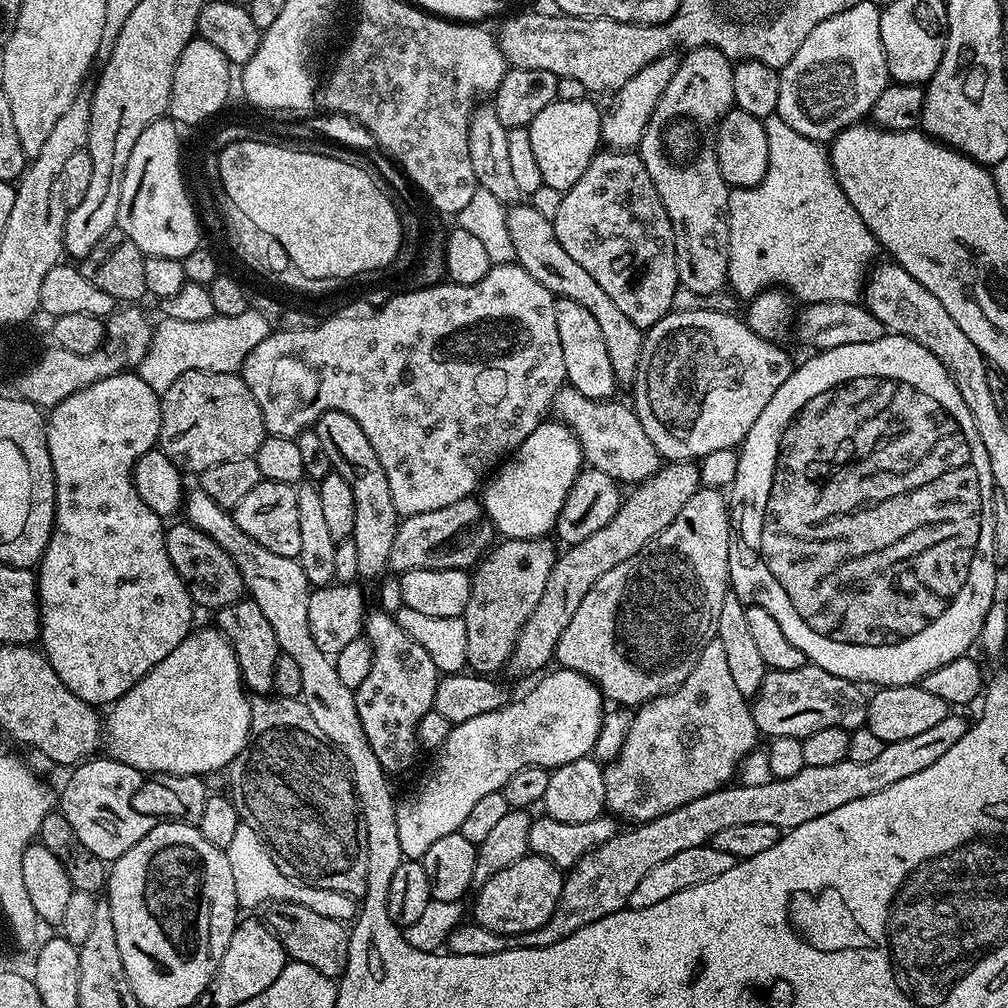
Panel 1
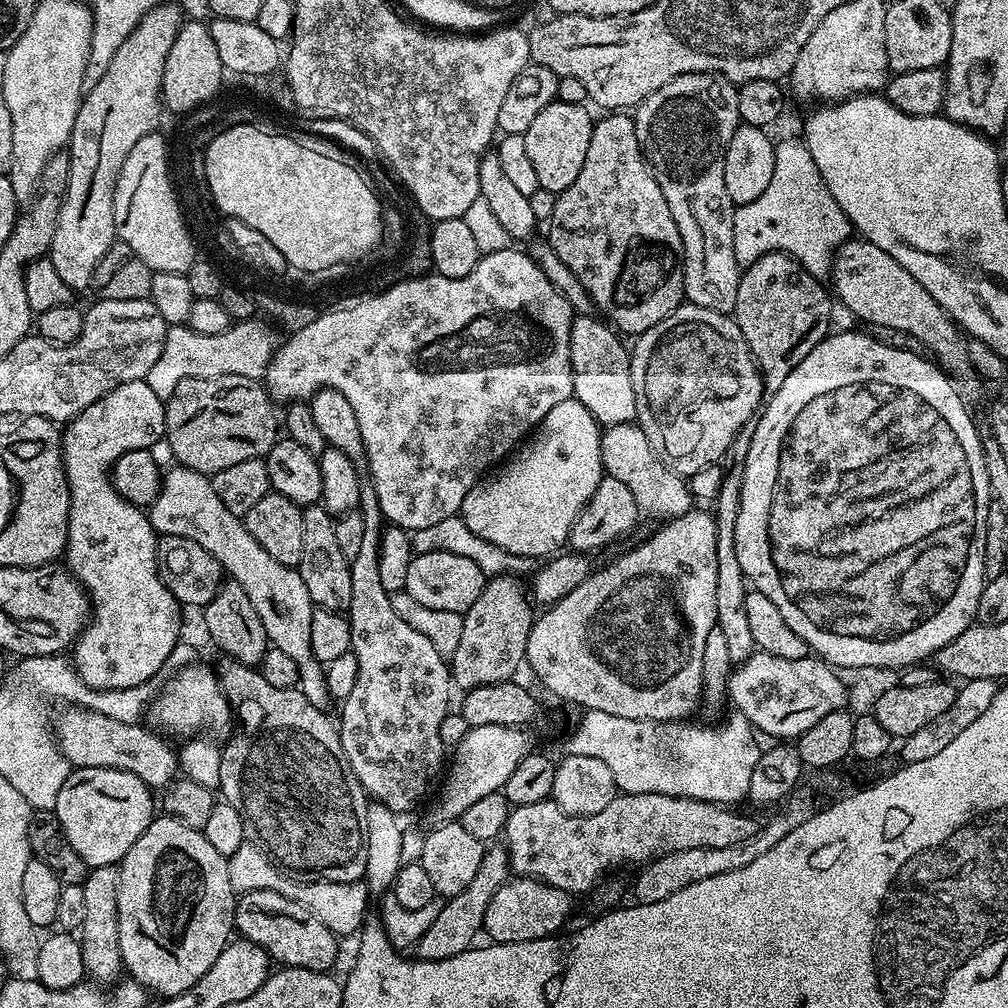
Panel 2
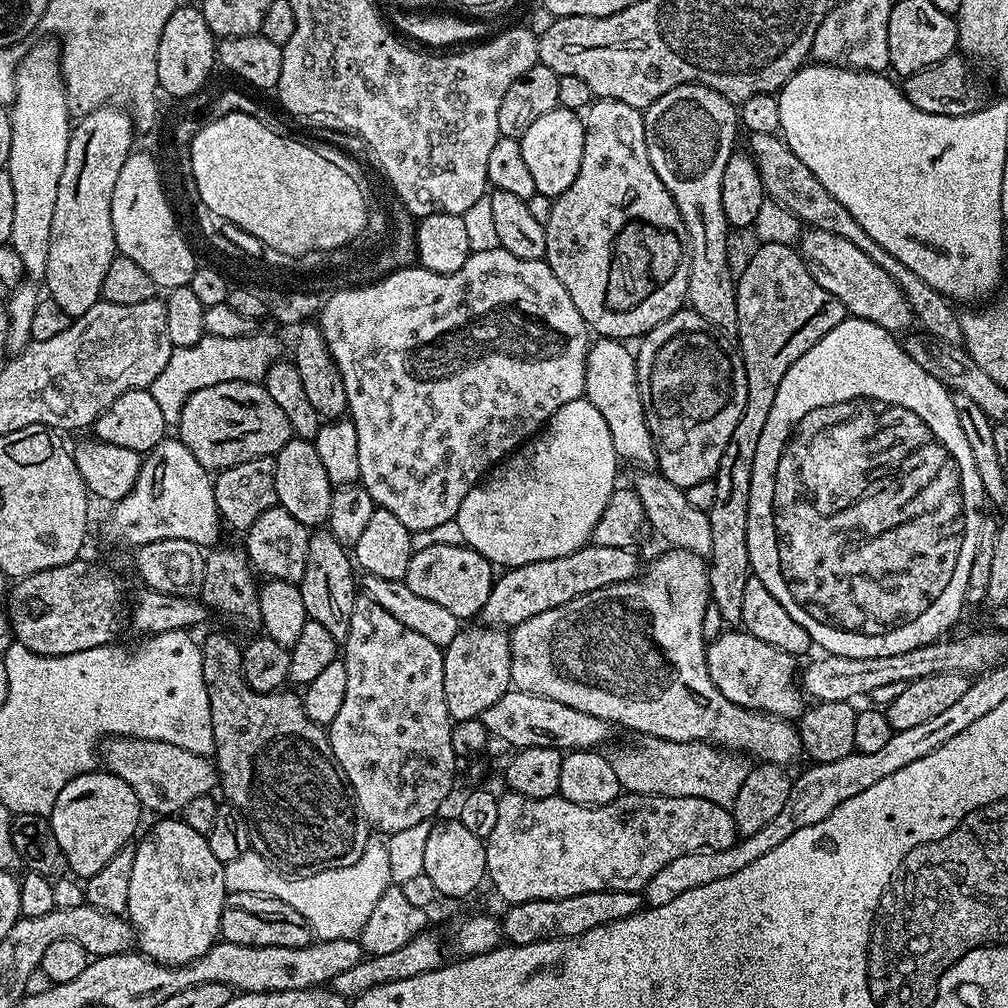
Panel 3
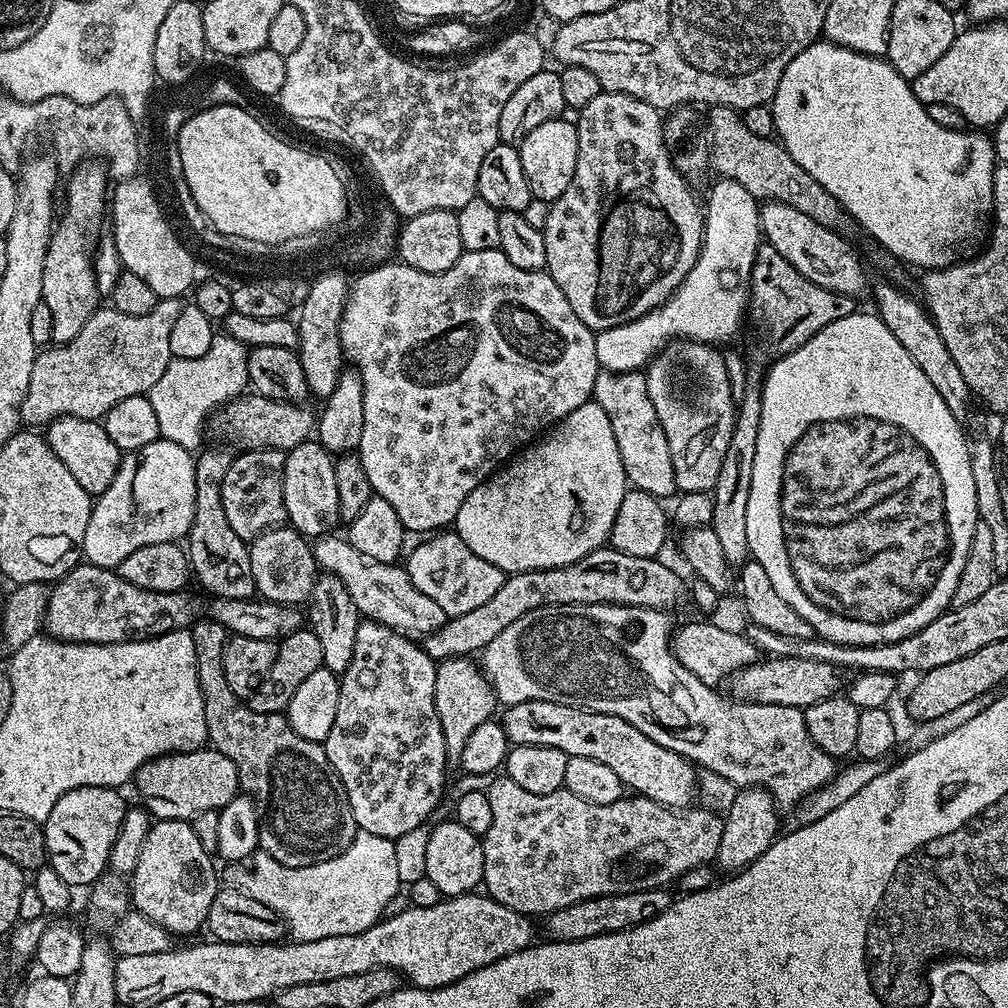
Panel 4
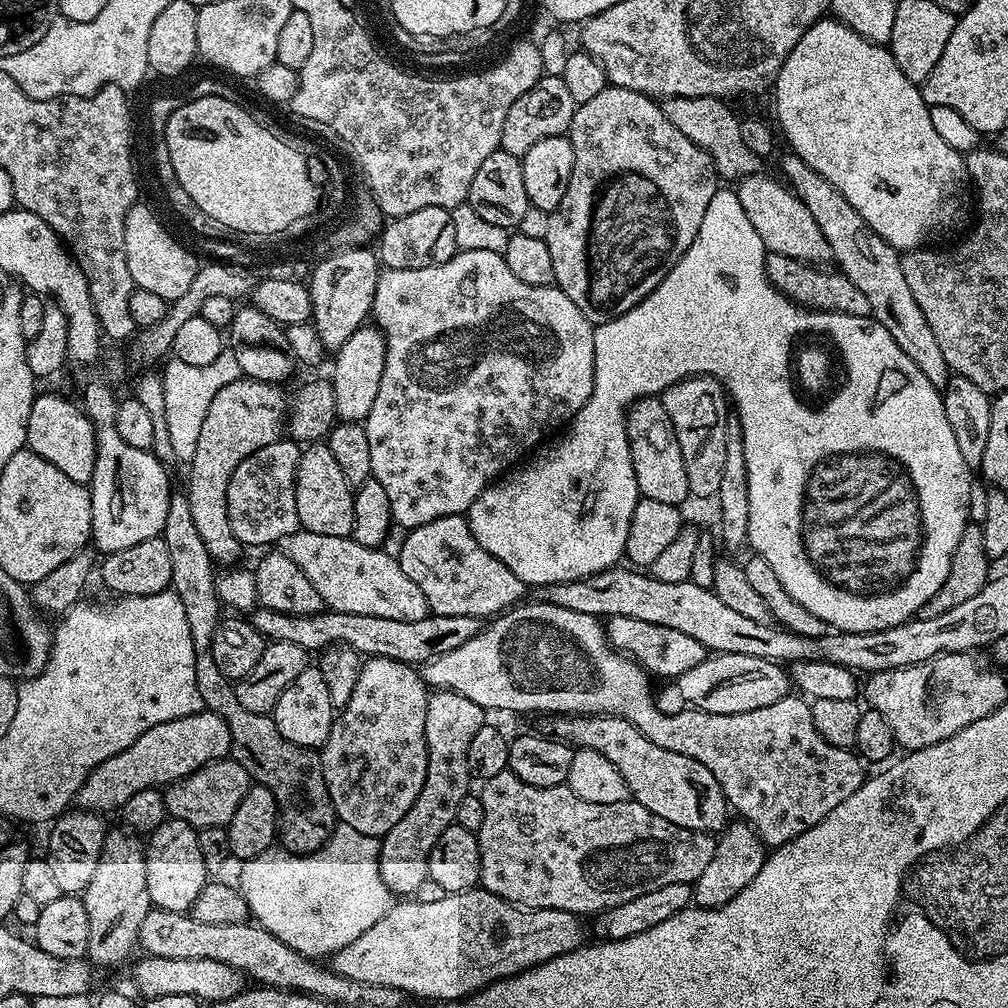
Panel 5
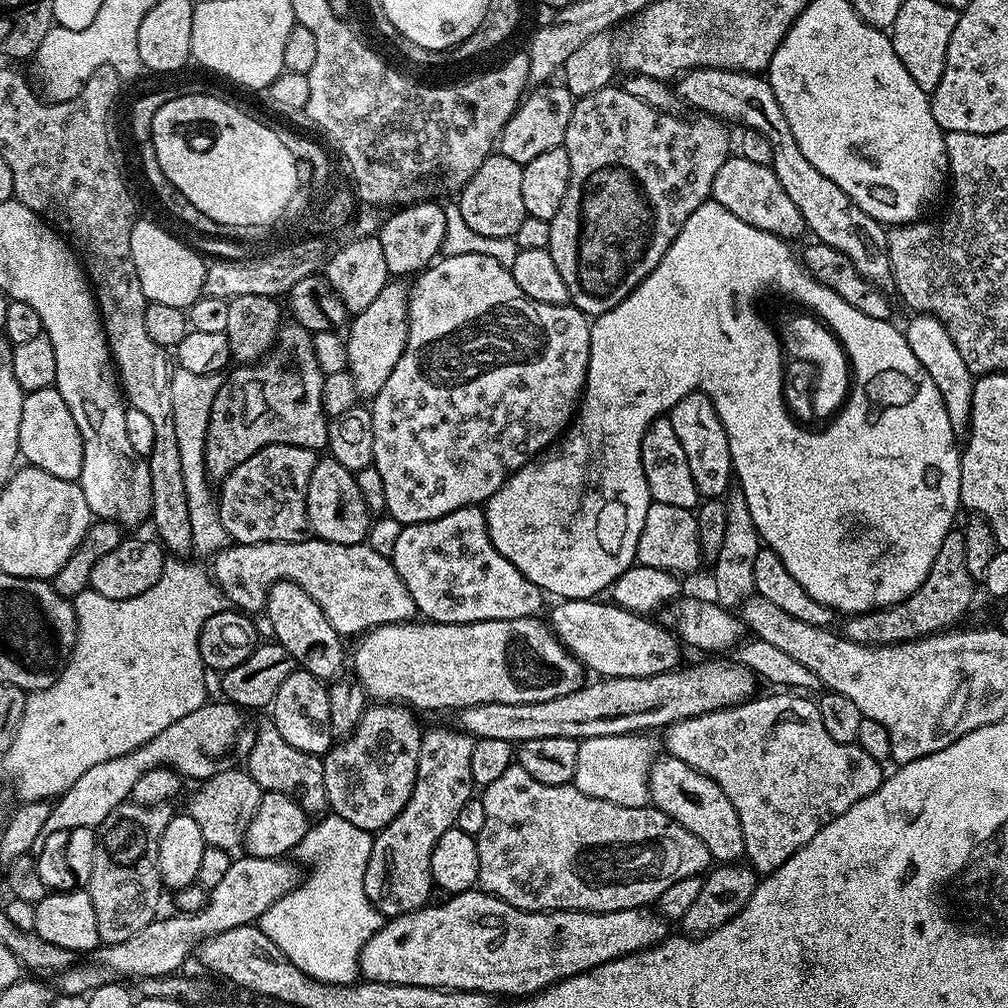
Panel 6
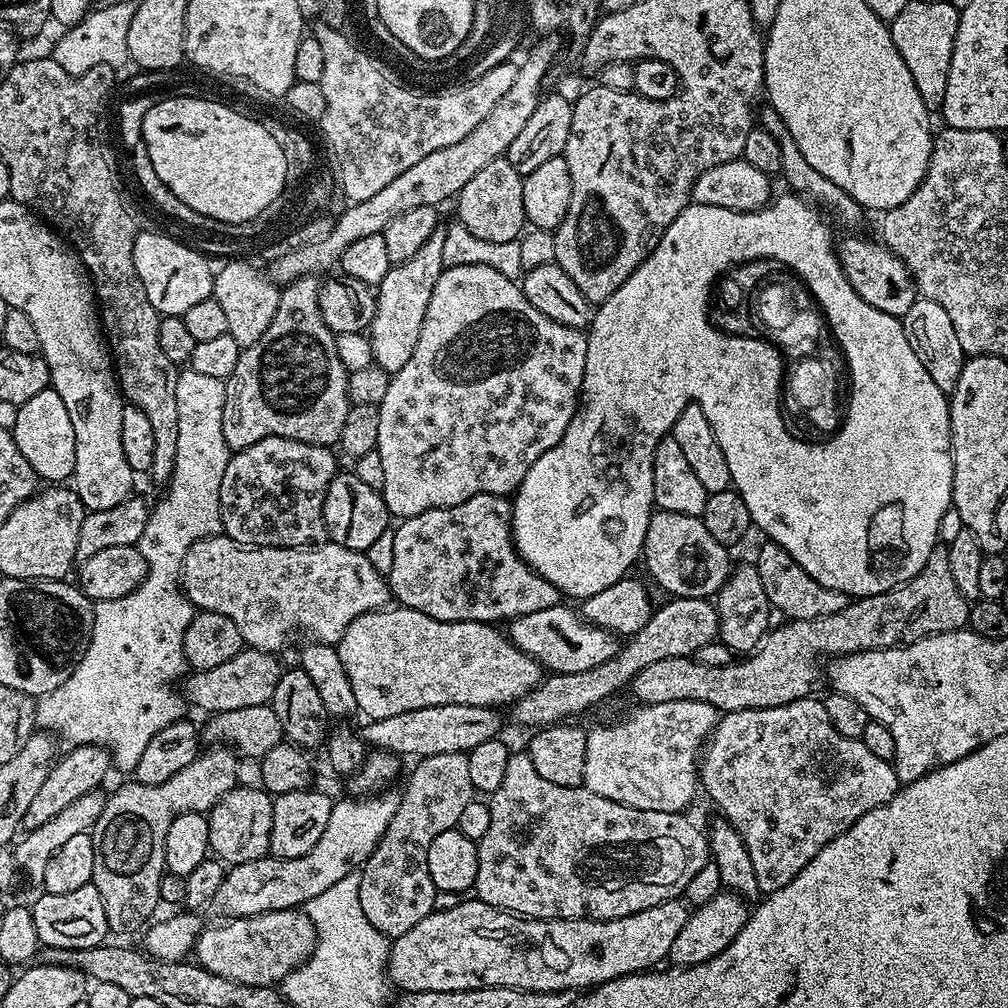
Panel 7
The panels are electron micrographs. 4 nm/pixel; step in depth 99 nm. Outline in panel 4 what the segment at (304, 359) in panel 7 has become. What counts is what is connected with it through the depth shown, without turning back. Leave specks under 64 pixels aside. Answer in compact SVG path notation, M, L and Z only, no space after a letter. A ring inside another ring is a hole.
M227 447L206 448L199 453L201 456L195 457L194 522L186 537L186 551L188 562L192 565L192 576L209 592L209 597L255 597L257 591L254 578L250 574L248 544L238 538L238 534L234 534L234 529L226 519L226 509L222 507L222 478L226 478L226 470L230 470L233 453Z

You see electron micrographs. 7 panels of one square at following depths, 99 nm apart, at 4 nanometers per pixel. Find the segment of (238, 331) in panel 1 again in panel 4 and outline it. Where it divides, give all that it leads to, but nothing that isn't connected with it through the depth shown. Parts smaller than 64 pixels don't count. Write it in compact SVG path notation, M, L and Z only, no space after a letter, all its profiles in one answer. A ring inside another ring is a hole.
M227 334L213 335L210 348L200 358L176 358L166 366L162 378L146 393L158 417L161 437L189 450L201 447L204 419L211 417L221 404L235 400L249 387L248 345Z

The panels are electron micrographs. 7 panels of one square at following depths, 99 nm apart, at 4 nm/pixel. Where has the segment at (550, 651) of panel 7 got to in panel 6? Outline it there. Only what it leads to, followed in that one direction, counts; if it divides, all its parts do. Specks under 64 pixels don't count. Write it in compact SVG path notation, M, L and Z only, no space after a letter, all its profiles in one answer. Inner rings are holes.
M599 599L560 600L552 612L550 627L565 648L600 678L646 678L681 667L679 639L663 623L647 615L636 615L613 602L599 604Z

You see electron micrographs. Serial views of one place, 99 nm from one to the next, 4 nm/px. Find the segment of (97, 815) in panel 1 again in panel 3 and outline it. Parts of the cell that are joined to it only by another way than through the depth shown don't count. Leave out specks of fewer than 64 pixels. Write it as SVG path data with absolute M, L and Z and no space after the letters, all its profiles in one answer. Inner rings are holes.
M93 770L66 782L62 794L58 794L54 802L50 823L62 854L66 854L68 872L76 878L98 874L118 850L133 843L132 835L140 824L140 812L142 805L134 790L113 772Z

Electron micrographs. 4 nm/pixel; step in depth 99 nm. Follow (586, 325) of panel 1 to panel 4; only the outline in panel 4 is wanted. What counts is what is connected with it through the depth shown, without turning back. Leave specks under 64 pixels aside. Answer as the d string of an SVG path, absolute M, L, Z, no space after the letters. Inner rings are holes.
M601 370L596 375L592 400L602 410L606 410L606 418L610 418L610 430L614 430L614 442L618 442L618 454L622 458L629 485L657 498L675 497L678 489L674 478L674 462L670 462L666 430L662 430L654 402L650 402L650 390L646 390L645 373Z

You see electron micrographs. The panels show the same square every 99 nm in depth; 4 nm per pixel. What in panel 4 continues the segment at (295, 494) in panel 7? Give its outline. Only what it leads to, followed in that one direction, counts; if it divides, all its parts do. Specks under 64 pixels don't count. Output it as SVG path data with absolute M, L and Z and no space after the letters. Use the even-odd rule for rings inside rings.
M250 448L239 454L233 455L230 470L226 470L226 478L222 478L222 507L226 509L226 519L234 529L234 534L238 534L238 538L245 542L251 542L266 530L279 528L287 521L286 498L282 498L285 453L277 448Z

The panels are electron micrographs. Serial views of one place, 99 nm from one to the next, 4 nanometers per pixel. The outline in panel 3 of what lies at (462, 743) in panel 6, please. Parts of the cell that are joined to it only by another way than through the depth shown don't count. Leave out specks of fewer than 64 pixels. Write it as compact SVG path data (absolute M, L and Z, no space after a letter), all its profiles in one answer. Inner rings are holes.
M487 626L461 627L460 633L450 642L450 646L443 649L444 654L444 701L446 710L453 721L475 720L480 718L484 711L493 706L498 698L512 688L512 675L510 674L510 646L512 641L509 633L502 628L489 628Z

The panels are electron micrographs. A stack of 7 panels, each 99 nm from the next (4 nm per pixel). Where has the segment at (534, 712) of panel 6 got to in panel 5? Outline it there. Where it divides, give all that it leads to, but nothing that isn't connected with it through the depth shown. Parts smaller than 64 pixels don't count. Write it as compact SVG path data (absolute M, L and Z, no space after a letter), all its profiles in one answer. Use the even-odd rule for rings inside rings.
M717 652L705 655L694 670L675 677L664 689L659 689L656 706L667 716L678 712L695 710L722 714L723 716L746 716L750 710L762 710L774 706L783 696L789 695L790 679L785 665L766 658L754 658L750 654Z

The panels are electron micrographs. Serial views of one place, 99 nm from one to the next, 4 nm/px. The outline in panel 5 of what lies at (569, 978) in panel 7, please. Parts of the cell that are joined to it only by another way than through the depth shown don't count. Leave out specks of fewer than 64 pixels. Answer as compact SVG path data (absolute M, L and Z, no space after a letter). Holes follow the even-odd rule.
M482 886L469 888L466 892L450 892L439 902L418 902L404 898L393 903L392 909L366 934L354 938L350 946L342 946L330 957L330 968L342 978L362 982L370 986L390 986L409 997L421 996L424 1000L463 1000L499 980L529 972L550 958L570 954L585 943L581 917L566 910L545 908L522 908L490 894Z

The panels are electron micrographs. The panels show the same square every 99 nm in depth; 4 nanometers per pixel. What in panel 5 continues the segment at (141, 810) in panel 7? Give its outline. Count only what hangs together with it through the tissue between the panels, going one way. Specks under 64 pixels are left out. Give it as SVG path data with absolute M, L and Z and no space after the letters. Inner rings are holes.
M123 827L105 831L102 850L98 862L94 866L94 874L90 874L90 882L84 887L82 899L86 906L86 923L90 930L87 959L97 969L116 968L137 947L138 926L142 926L142 918L151 912L154 905L146 890L146 844L137 833Z

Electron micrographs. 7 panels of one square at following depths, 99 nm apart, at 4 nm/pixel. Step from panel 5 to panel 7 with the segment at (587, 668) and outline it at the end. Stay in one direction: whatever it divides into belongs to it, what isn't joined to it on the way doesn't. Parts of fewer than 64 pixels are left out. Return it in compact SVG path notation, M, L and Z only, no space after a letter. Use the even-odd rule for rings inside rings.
M388 606L378 612L367 612L350 626L342 634L340 643L335 645L337 654L342 658L342 666L346 666L346 674L350 678L350 686L354 686L354 698L358 698L358 709L361 713L365 712L368 720L381 720L390 718L393 714L406 714L406 710L418 710L422 706L442 706L443 704L469 704L470 706L511 706L516 701L521 700L527 692L533 692L542 681L542 667L535 657L527 656L522 650L518 650L512 645L503 631L492 624L483 624L480 620L459 620L458 622L446 622L445 620L432 620L426 614L422 614L413 608L403 606ZM820 698L721 715L698 761L698 784L720 807L719 815L738 830L764 894L782 890L782 886L793 880L826 842L838 838L838 834L862 818L862 814L890 802L902 787L889 761L866 750L861 740L846 738L830 726L826 706Z

